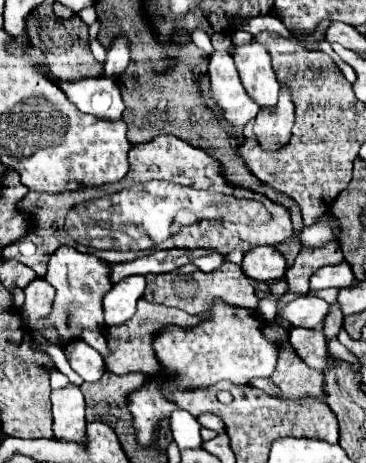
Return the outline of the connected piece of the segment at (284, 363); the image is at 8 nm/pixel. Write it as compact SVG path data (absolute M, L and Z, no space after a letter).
M267 323L265 335L271 337L271 339L277 339L281 343L279 361L277 361L277 367L275 367L275 371L269 379L255 379L251 385L265 391L267 395L273 395L275 399L285 399L285 401L295 401L295 403L301 403L301 399L321 399L321 401L325 401L327 395L325 395L325 377L323 377L323 373L317 371L317 369L307 367L297 357L297 353L291 349L291 345L287 341L287 331L277 327L275 323Z

